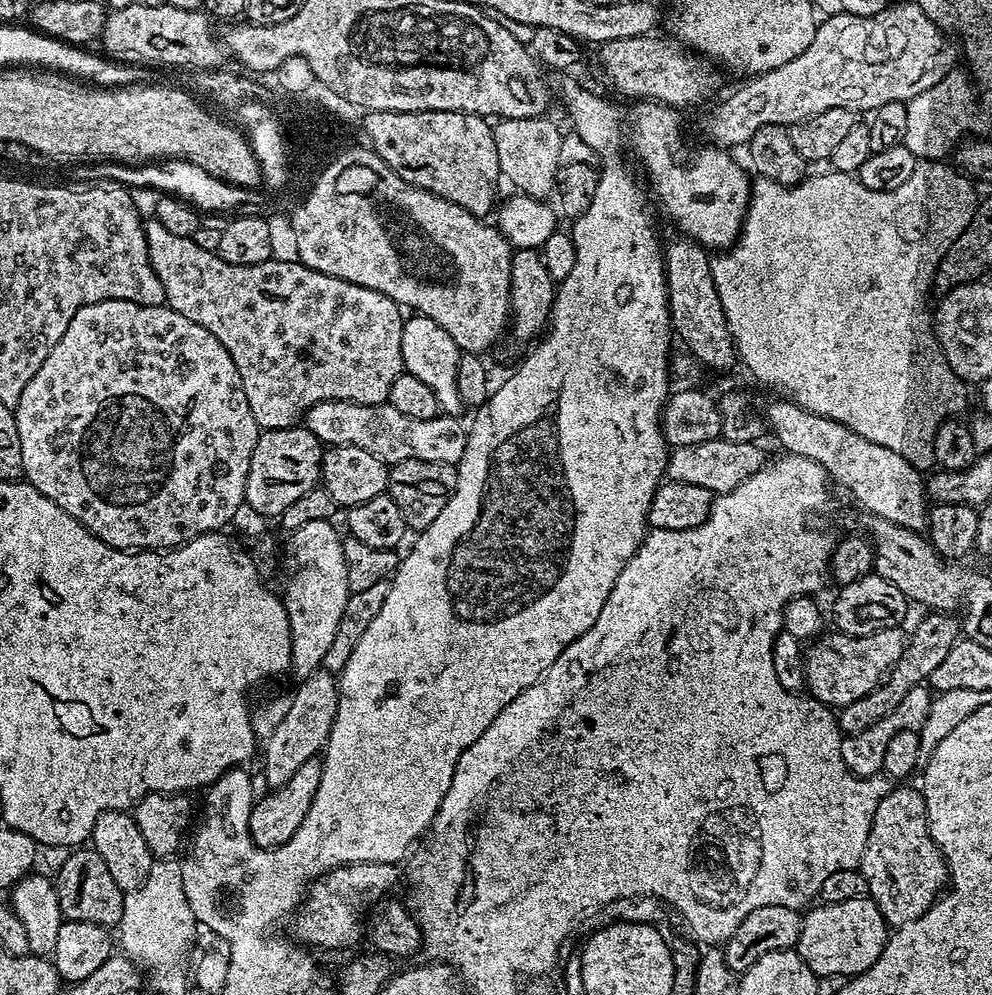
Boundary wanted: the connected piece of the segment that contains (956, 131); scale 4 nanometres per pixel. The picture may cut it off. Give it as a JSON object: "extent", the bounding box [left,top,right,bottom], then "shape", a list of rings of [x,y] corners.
{"extent":[902,71,973,162],"shape":[[[963,71],[961,72],[952,72],[949,76],[941,75],[940,81],[933,88],[928,88],[914,99],[907,101],[902,143],[918,158],[923,158],[928,162],[935,161],[937,158],[943,157],[940,155],[948,147],[951,149],[961,139],[960,120],[966,119],[972,112],[973,88],[969,77]]]}

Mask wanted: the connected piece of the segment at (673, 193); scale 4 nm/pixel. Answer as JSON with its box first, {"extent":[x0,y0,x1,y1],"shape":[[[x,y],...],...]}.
{"extent":[628,102,750,250],"shape":[[[636,102],[632,106],[632,113],[628,116],[628,140],[632,143],[641,166],[648,171],[648,176],[652,179],[652,188],[660,195],[660,200],[664,203],[665,214],[684,231],[681,233],[687,239],[705,249],[724,250],[735,244],[748,209],[750,179],[748,180],[749,173],[746,168],[744,173],[743,166],[728,153],[731,151],[723,147],[691,148],[680,133],[681,113],[676,108],[655,102]]]}

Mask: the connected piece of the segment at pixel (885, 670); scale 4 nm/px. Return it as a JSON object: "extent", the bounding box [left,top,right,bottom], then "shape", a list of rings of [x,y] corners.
{"extent":[804,627,906,710],"shape":[[[899,627],[883,628],[881,632],[871,632],[865,636],[847,636],[839,630],[831,631],[825,631],[807,645],[804,654],[804,679],[807,691],[812,691],[814,699],[821,700],[824,704],[833,704],[834,709],[841,710],[860,698],[866,698],[881,686],[882,681],[898,662],[899,656],[903,654],[906,636],[904,632],[900,633]]]}

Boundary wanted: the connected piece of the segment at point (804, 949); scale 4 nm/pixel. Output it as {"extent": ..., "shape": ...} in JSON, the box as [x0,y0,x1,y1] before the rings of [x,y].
{"extent":[794,896,890,978],"shape":[[[868,896],[850,898],[850,902],[834,902],[831,905],[820,902],[803,913],[800,937],[794,950],[817,978],[851,978],[870,970],[870,966],[878,962],[889,935],[890,928],[884,923],[882,910],[878,910],[878,906]]]}

